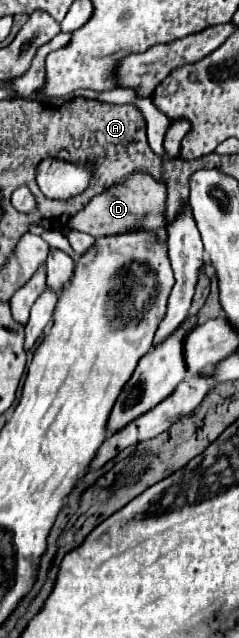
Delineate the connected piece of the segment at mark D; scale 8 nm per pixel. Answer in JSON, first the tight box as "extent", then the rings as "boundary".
{"extent":[69,171,167,237],"boundary":[[[133,171],[133,175],[129,175],[125,181],[93,197],[89,205],[69,221],[69,227],[85,231],[93,237],[115,235],[129,229],[161,229],[161,223],[165,223],[165,191],[167,187],[163,181],[155,181],[149,173]]]}

